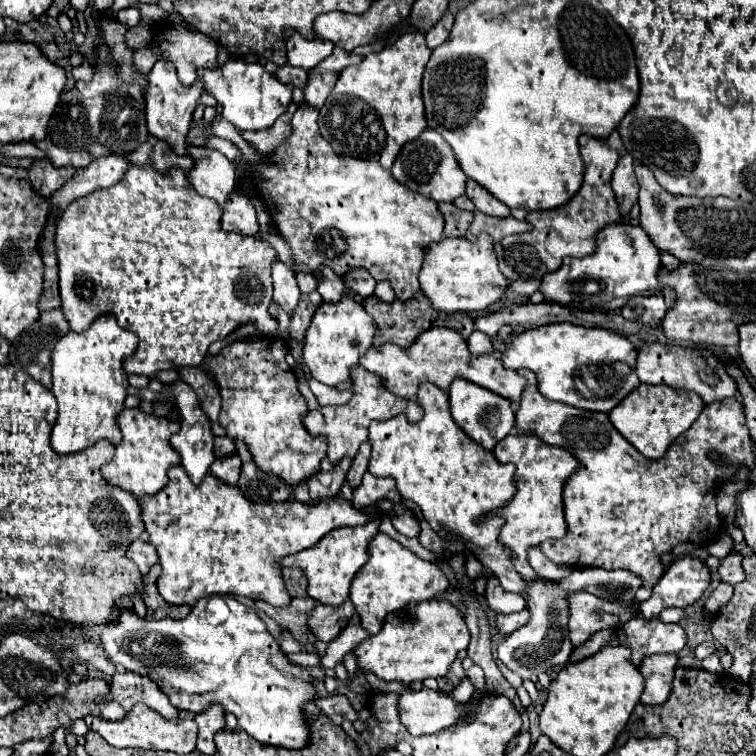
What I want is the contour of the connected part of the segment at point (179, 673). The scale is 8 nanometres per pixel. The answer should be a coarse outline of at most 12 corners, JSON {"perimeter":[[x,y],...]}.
{"perimeter":[[123,608],[107,658],[179,710],[221,704],[261,744],[303,748],[323,668],[289,662],[251,608]]}

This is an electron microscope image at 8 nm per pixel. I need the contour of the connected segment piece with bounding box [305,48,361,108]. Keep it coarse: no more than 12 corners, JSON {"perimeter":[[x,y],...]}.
{"perimeter":[[333,48],[331,56],[311,68],[305,102],[325,104],[343,66],[361,56]]}

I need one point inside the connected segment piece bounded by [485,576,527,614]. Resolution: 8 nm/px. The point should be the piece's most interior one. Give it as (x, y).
(502, 602)

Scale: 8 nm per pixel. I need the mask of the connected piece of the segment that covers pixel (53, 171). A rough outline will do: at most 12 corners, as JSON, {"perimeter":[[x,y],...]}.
{"perimeter":[[33,160],[29,180],[35,192],[49,198],[75,168],[55,168]]}

